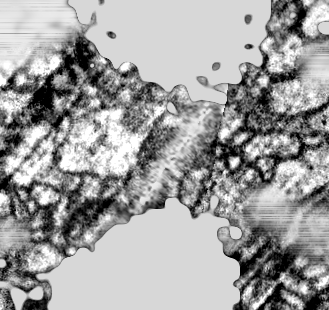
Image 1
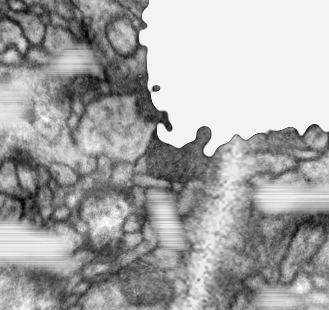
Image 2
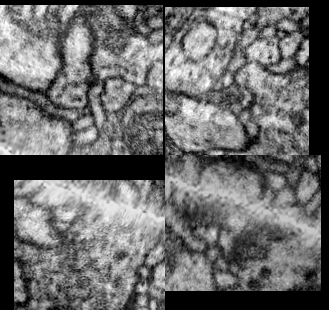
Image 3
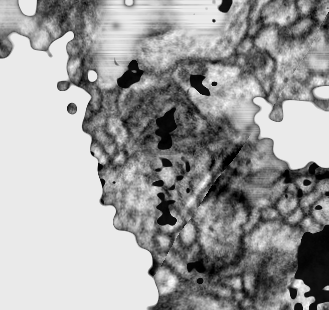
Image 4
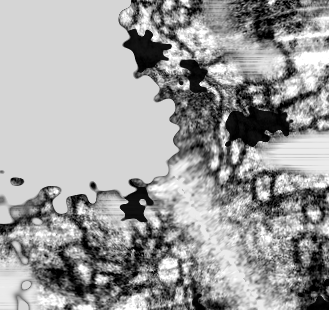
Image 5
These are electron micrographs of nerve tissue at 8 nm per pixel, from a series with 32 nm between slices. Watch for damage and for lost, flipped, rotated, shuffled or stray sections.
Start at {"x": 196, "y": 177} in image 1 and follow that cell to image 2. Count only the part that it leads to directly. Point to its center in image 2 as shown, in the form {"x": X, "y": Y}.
{"x": 183, "y": 204}

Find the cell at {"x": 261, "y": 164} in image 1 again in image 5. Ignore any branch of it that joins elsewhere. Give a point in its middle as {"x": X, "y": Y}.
{"x": 263, "y": 186}

